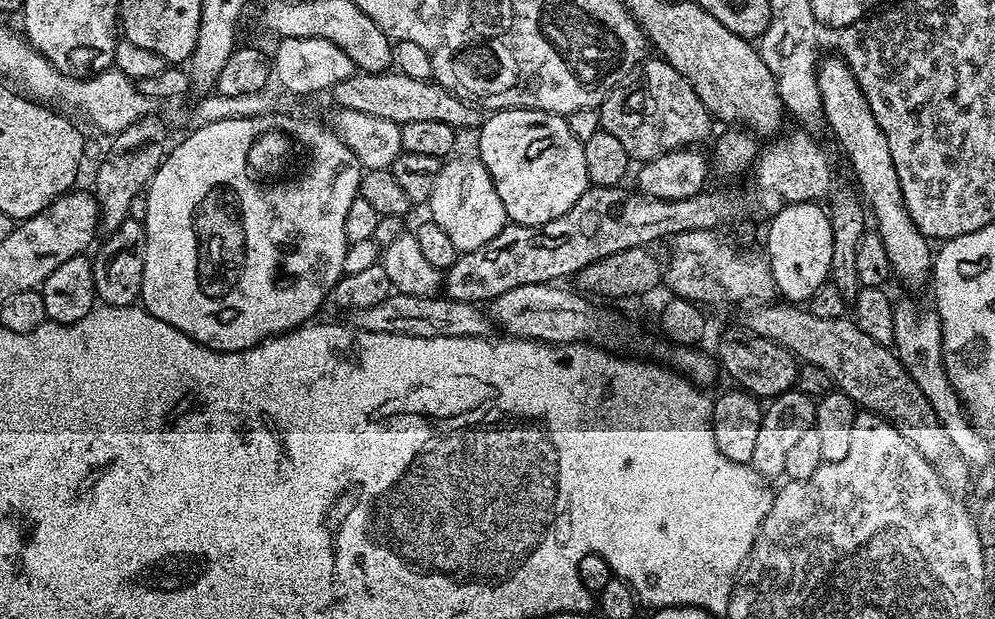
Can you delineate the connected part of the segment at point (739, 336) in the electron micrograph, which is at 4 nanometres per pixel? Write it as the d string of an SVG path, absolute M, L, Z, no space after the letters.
M739 327L732 328L720 336L716 344L715 359L719 367L728 371L732 380L737 380L739 387L751 392L757 398L781 396L784 392L793 391L796 383L798 361L792 353L786 351L781 344L767 340L761 336L753 336Z

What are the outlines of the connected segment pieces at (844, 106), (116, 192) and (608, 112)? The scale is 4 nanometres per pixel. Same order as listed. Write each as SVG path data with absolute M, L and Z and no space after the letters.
M825 55L816 66L818 74L818 94L822 94L822 108L827 131L836 135L856 180L860 183L860 192L867 211L876 219L874 231L882 238L886 246L886 258L890 258L892 275L904 284L929 283L932 274L934 248L927 236L923 236L904 205L902 186L898 182L898 170L894 170L892 147L888 135L878 126L866 102L866 94L860 88L853 65L843 55Z
M144 116L138 122L134 122L134 126L126 126L126 130L111 137L112 145L109 146L108 153L96 172L96 188L94 187L96 201L100 203L100 228L105 233L118 230L118 226L122 226L122 222L129 219L131 212L128 211L131 210L136 195L139 192L141 195L147 189L165 158L164 139L167 138L168 132L158 116Z
M645 59L635 75L627 82L617 84L598 106L601 129L614 134L622 142L629 157L636 162L647 162L679 148L699 145L699 140L713 135L714 118L706 110L706 106L702 106L702 98L694 94L694 86L690 86L690 82L686 82L686 78L682 78L682 74L678 74L678 70L674 70L674 66L670 66L664 59L655 59Z

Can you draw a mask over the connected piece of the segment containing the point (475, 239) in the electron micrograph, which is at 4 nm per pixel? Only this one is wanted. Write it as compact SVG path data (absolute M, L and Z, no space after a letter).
M454 156L439 167L426 206L427 209L430 208L429 217L445 230L459 253L485 245L508 223L505 207L494 189L493 179L490 178L484 164L474 156L472 158Z

